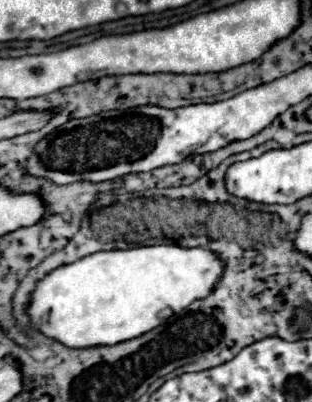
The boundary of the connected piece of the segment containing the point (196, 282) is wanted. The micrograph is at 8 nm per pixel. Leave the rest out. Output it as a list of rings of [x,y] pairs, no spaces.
[[[139,246],[95,252],[49,272],[35,286],[27,316],[31,326],[69,348],[113,346],[137,338],[171,314],[205,298],[217,284],[225,264],[207,248]]]

